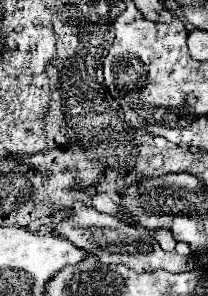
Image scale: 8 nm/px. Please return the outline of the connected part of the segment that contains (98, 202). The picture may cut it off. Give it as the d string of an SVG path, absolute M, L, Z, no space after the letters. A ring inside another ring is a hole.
M97 193L92 198L92 206L101 213L106 213L118 218L120 213L124 213L122 207L117 205L105 193Z

